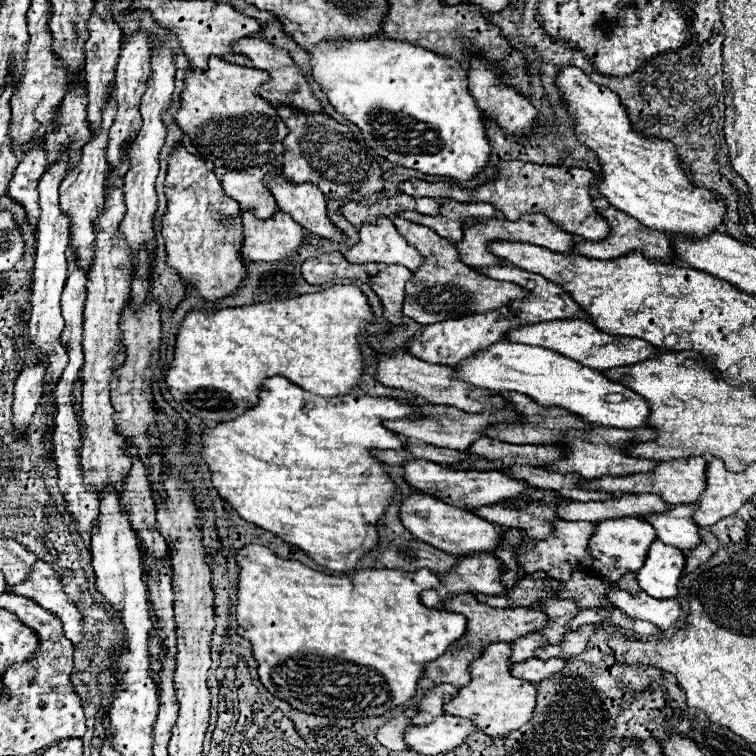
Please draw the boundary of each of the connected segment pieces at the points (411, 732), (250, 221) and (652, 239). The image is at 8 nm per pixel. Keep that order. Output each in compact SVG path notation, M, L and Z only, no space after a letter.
M440 715L428 725L414 725L404 731L404 741L410 751L422 755L438 755L456 749L474 731L476 725L464 717Z
M244 209L240 215L244 227L240 255L246 261L282 261L300 247L306 233L284 211L276 211L268 219L258 219L250 209Z
M608 205L608 207L602 207L598 209L598 213L602 213L602 217L608 221L610 225L610 235L602 241L578 241L572 251L578 253L578 255L586 255L586 257L592 257L592 259L616 259L620 255L626 255L628 251L642 251L646 259L656 259L656 261L666 261L670 263L674 259L674 253L672 253L672 243L668 239L668 235L656 231L656 229L648 229L644 225L640 225L640 221L628 217L626 213L620 213L620 209Z

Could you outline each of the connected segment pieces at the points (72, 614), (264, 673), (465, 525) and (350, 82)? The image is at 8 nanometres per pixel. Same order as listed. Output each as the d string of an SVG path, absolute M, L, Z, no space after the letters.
M36 561L36 565L32 565L32 573L28 573L28 577L20 585L12 585L6 591L28 597L36 601L42 609L56 615L62 621L64 635L72 643L78 643L82 639L82 615L68 601L66 593L62 591L62 581L58 573L48 563Z
M244 545L236 553L236 563L240 569L238 575L238 593L236 593L236 621L238 635L252 643L252 655L258 661L258 679L260 683L278 699L288 701L290 707L300 709L312 715L326 717L366 717L366 715L384 715L390 709L402 705L416 693L416 683L424 673L424 665L440 657L456 639L460 639L466 631L466 617L460 613L452 613L446 609L428 609L420 605L420 593L430 587L440 587L440 579L436 573L428 569L418 571L394 571L394 569L356 569L350 575L328 575L322 571L314 571L298 561L286 561L276 557L270 549L262 545Z
M412 493L402 499L400 521L420 541L434 545L436 549L442 549L452 555L458 555L458 553L464 555L464 553L476 553L476 551L492 553L502 539L502 529L498 525L486 519L480 519L468 509L446 505L440 499L424 495L424 493Z
M370 37L370 39L332 39L332 41L320 41L316 47L312 47L310 51L310 69L312 69L312 77L314 81L324 89L330 105L340 113L344 115L350 123L354 123L362 135L364 135L364 141L384 159L392 161L394 165L402 165L402 167L408 167L408 169L416 169L424 175L442 175L442 177L452 177L456 181L468 181L472 179L480 169L484 169L484 165L488 163L488 157L490 157L490 143L486 139L486 133L484 133L484 117L480 113L480 109L476 107L476 101L474 97L470 95L468 91L468 73L466 69L454 61L452 57L442 57L442 55L436 55L428 49L420 49L416 45L408 45L408 43L400 43L400 41L392 41L388 37Z

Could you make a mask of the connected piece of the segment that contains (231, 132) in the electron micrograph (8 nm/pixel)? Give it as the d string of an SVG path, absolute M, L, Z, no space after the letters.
M212 57L210 67L206 71L192 69L186 73L184 89L180 93L180 109L174 113L174 121L188 135L190 143L198 149L198 155L202 159L210 161L216 167L224 167L224 169L248 169L248 167L258 167L258 165L280 161L284 153L282 141L288 135L288 129L278 117L276 109L254 93L266 81L268 81L268 73L260 69L220 61L218 57Z

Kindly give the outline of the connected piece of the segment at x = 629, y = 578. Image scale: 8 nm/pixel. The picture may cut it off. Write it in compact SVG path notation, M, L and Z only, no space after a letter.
M626 573L626 575L618 581L618 587L620 587L620 589L626 589L628 593L640 591L640 587L638 587L638 583L636 583L636 573Z

